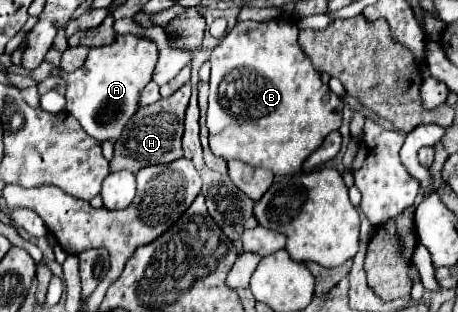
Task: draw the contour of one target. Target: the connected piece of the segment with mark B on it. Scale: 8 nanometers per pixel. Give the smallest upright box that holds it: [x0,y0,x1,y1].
[208,18,342,174]

